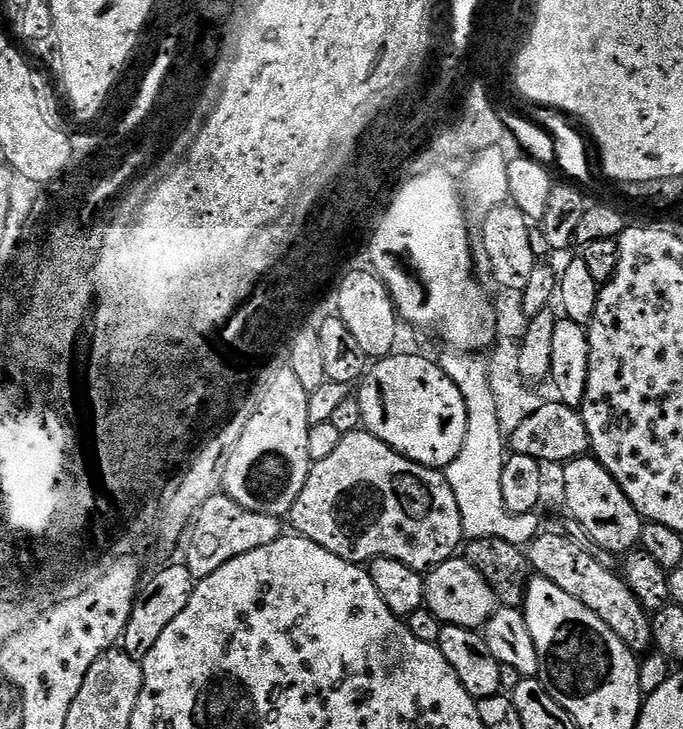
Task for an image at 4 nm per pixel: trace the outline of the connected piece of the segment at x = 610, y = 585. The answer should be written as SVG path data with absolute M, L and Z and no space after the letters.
M542 532L537 535L526 550L529 567L537 575L544 576L554 582L560 590L565 590L570 597L582 602L603 624L603 627L625 644L634 654L651 649L651 619L627 584L616 573L608 570L592 555L584 552L570 539L554 532Z

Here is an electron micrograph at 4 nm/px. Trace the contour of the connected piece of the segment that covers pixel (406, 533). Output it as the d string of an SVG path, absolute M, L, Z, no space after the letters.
M366 430L343 433L338 446L334 446L326 458L311 465L302 490L296 496L291 520L299 535L352 564L363 565L381 556L400 561L419 572L451 559L455 555L455 546L464 536L461 515L445 475L439 469L422 467L398 454Z

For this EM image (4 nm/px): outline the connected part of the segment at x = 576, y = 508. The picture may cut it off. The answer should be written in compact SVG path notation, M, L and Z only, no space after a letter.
M591 455L563 465L560 480L564 483L564 504L568 512L580 523L580 528L600 548L608 552L627 553L637 547L642 517L628 501L626 494L616 485L616 479Z

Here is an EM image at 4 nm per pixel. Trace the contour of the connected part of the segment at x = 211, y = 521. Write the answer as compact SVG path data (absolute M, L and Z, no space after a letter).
M214 495L197 510L191 521L182 544L182 563L193 581L199 582L214 574L214 570L218 570L226 562L280 539L280 524L277 517L246 510L226 495Z

